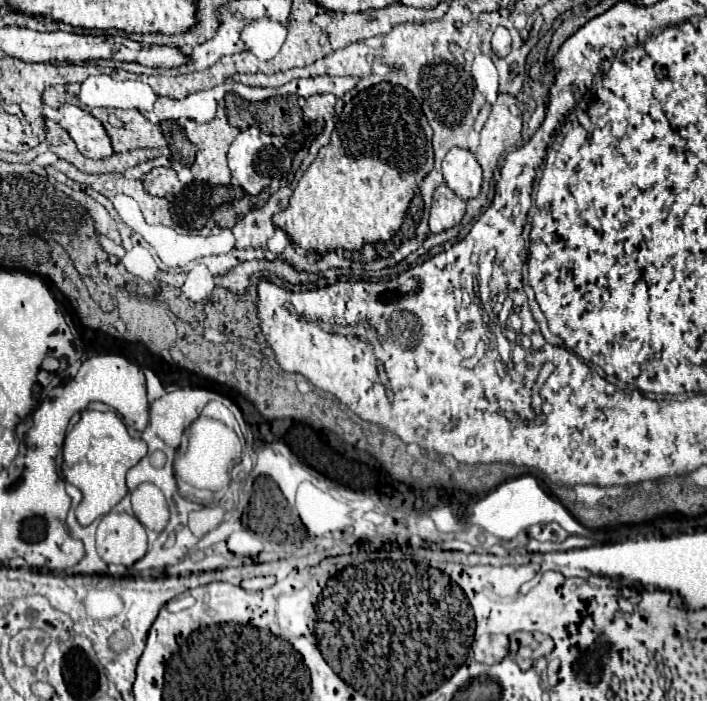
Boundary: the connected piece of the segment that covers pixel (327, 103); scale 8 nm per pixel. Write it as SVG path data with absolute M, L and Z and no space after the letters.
M332 94L310 96L302 106L304 118L308 118L308 120L330 120L334 116L334 102L336 102L336 98Z

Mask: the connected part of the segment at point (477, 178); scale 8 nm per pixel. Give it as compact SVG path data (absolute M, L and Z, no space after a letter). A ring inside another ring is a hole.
M452 148L442 162L442 174L446 186L462 200L470 200L480 194L482 168L470 150Z

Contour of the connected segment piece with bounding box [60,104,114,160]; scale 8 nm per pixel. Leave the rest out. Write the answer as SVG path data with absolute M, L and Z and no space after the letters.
M64 104L64 106L60 106L60 110L62 110L60 126L64 130L68 130L68 134L76 142L78 150L86 158L102 160L102 158L108 158L114 154L114 150L110 146L110 138L100 120L96 120L90 112L86 112L78 106L72 106L72 104Z

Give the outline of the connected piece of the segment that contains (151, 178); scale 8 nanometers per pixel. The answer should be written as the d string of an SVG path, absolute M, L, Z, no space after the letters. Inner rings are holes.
M152 168L142 182L144 190L152 196L170 196L184 188L184 184L178 180L172 168Z

